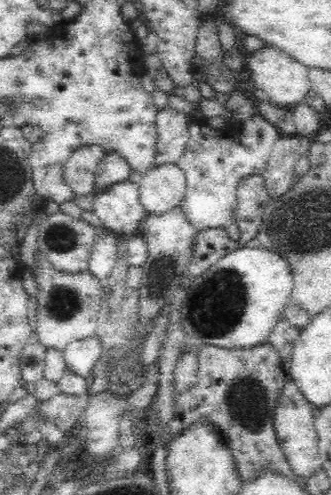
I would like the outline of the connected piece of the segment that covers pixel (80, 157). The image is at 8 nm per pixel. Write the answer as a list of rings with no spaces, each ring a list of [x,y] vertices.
[[[82,145],[68,158],[64,179],[68,181],[75,194],[87,194],[94,182],[98,165],[107,153],[100,145]]]

